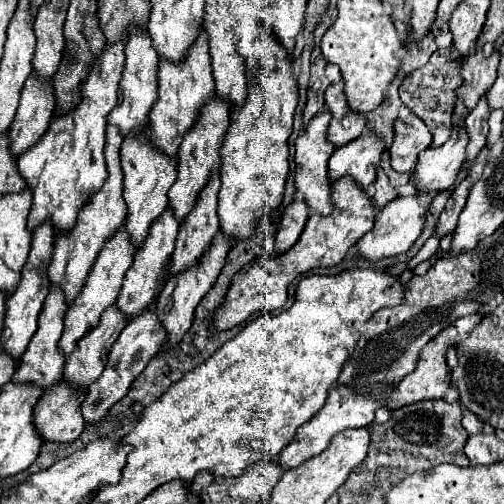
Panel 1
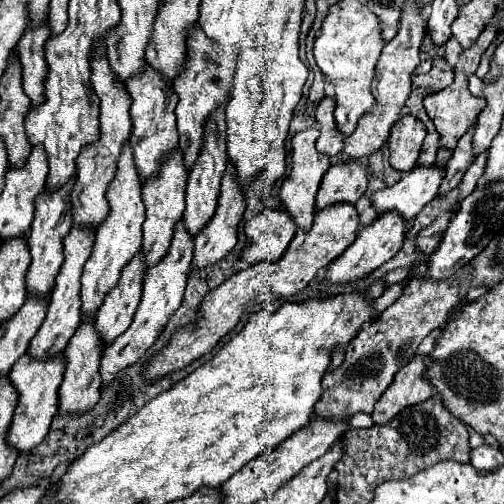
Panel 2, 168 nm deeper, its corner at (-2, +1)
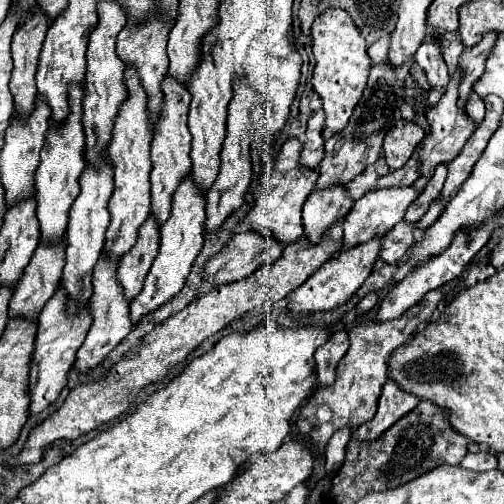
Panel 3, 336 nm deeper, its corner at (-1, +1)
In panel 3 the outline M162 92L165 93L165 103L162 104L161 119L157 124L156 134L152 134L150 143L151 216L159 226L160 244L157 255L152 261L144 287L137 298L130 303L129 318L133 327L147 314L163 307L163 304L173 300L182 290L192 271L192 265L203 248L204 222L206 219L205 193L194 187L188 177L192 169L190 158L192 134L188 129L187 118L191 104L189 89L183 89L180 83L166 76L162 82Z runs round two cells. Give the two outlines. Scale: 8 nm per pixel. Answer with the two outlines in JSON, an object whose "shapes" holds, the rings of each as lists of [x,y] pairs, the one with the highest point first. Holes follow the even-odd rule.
{"shapes":[[[[166,76],[162,82],[162,92],[165,93],[165,103],[162,104],[161,119],[157,124],[156,134],[152,134],[150,143],[150,171],[151,216],[159,227],[168,221],[171,215],[172,197],[182,180],[187,179],[192,169],[190,158],[192,134],[188,129],[187,118],[191,104],[189,89],[183,89],[180,83]]],[[[187,177],[179,184],[172,197],[171,215],[168,221],[159,227],[160,244],[157,255],[152,261],[144,287],[137,298],[130,303],[129,318],[133,327],[147,314],[155,309],[163,307],[163,304],[173,300],[174,296],[182,290],[192,271],[192,265],[203,248],[203,235],[205,234],[204,222],[206,219],[205,193],[194,187],[193,181]]]]}

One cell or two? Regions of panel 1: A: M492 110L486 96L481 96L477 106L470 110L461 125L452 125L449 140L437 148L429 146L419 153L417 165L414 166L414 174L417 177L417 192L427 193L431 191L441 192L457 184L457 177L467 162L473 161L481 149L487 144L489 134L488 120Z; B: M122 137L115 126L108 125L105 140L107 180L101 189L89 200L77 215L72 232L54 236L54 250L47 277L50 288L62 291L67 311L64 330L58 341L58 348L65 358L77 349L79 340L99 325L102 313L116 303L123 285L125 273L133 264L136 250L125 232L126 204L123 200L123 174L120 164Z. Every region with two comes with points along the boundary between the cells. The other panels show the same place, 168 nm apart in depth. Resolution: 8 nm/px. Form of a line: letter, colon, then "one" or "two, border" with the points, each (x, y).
A: two, border (464, 122), (465, 131), (469, 137), (465, 150), (466, 162)
B: two, border (123, 226), (106, 241), (96, 256), (80, 291), (67, 307)

